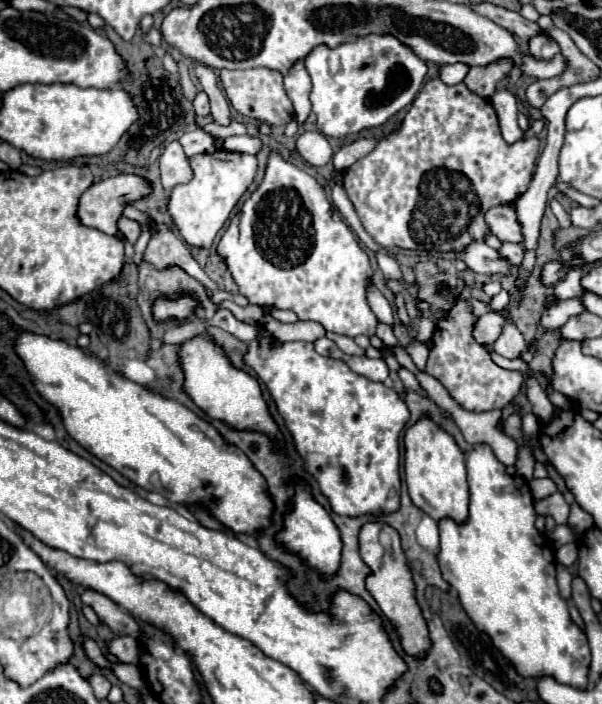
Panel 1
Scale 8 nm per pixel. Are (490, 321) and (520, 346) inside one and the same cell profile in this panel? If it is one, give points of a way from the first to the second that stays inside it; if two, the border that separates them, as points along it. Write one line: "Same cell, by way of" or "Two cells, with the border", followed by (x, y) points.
Two cells, with the border (491, 350), (493, 348), (493, 345), (496, 343), (496, 340), (498, 340), (498, 338), (500, 337), (500, 334), (503, 334), (503, 329), (510, 323)

